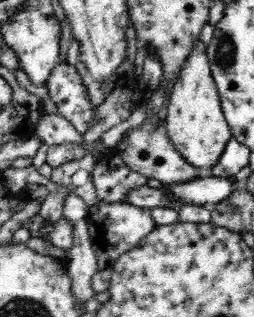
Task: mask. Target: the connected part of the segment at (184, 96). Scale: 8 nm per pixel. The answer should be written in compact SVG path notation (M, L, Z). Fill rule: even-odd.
M194 41L184 64L169 93L170 103L165 118L167 135L184 160L210 174L211 169L220 161L228 141L232 139L231 128L223 117L220 95L212 78L204 43Z

